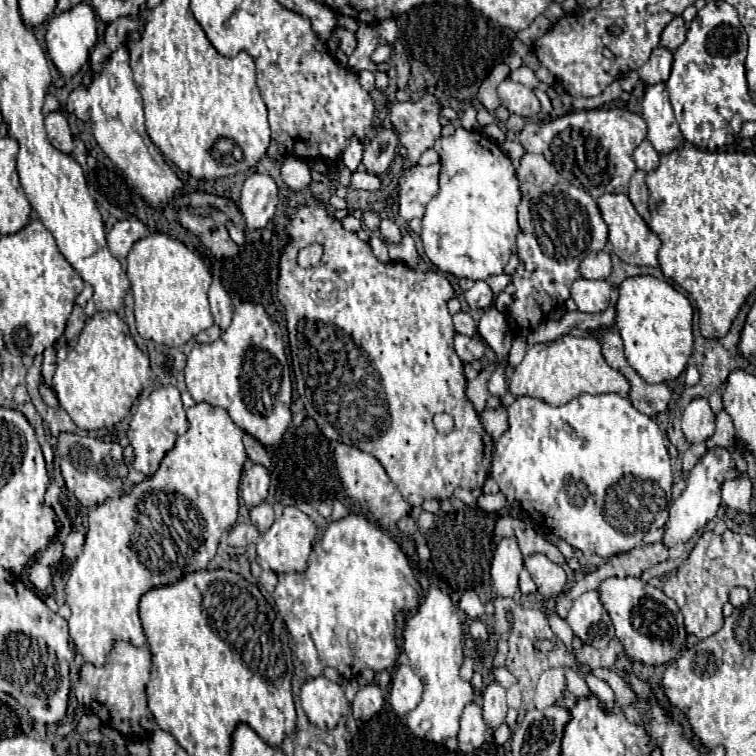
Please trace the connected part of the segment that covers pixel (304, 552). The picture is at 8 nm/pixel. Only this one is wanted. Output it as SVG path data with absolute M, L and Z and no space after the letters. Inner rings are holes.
M286 506L280 520L276 520L268 532L260 536L256 542L258 552L258 564L262 570L276 572L276 574L288 574L288 572L304 572L308 568L308 556L312 552L312 542L318 534L316 524L296 506Z

